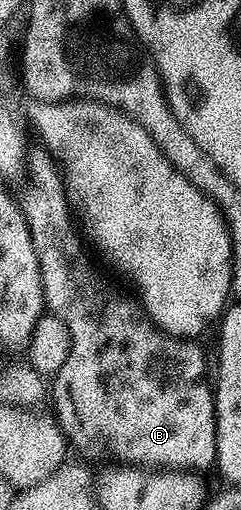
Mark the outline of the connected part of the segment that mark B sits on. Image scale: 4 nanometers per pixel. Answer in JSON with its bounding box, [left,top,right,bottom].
[19,148,217,472]

